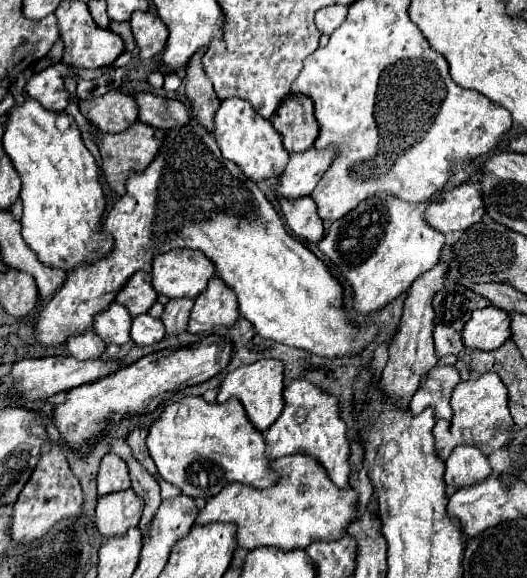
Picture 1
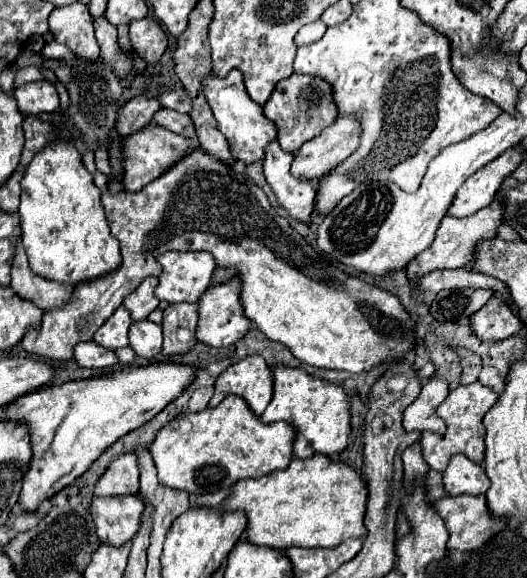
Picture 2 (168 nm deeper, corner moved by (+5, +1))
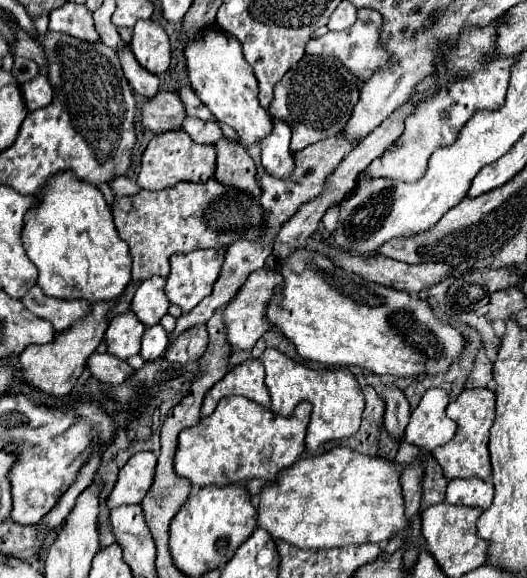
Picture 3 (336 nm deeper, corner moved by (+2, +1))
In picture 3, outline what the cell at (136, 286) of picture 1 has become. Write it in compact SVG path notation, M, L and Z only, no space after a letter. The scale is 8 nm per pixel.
M151 277L139 285L139 289L133 295L131 311L137 315L137 319L149 327L159 323L159 319L167 313L169 301L163 293L165 279L163 277Z

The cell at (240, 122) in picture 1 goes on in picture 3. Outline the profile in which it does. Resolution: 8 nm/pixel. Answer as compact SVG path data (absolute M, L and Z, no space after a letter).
M217 27L207 29L205 35L201 35L201 41L185 47L185 59L189 81L197 97L203 101L203 105L211 109L217 121L229 125L239 135L239 143L245 149L259 143L273 131L273 121L269 113L259 105L257 79L243 57L243 45L239 41L233 41Z

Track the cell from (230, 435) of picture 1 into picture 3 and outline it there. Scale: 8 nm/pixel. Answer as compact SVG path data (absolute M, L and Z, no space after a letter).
M231 395L225 397L213 415L203 417L197 425L179 433L173 467L179 477L189 479L193 485L227 487L245 483L249 479L271 479L281 469L291 467L305 451L305 433L311 419L311 405L297 407L293 417L277 417L267 407L255 401Z

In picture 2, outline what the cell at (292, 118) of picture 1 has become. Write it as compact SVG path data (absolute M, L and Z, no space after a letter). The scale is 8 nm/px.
M294 73L292 77L282 79L276 85L274 93L264 105L264 115L276 123L280 147L288 153L296 153L306 141L314 139L318 133L322 133L328 125L336 121L338 107L334 105L334 95L328 81L322 81L320 77Z

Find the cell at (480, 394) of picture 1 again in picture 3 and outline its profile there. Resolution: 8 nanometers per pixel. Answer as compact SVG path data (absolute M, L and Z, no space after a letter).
M465 389L455 401L451 401L447 405L447 417L453 419L457 423L457 433L455 437L433 449L431 455L437 459L437 463L441 465L443 473L447 479L457 479L457 477L481 477L487 479L491 475L491 463L489 463L489 429L493 425L493 409L495 409L495 393L491 389Z

